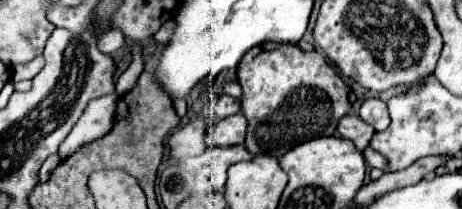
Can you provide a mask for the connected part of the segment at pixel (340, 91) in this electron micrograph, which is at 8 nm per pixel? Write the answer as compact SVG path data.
M259 44L257 48L251 48L243 56L237 68L237 82L243 88L241 112L249 122L245 148L253 156L267 154L267 156L281 158L285 152L289 152L289 148L295 148L305 140L313 140L319 136L333 136L337 132L335 130L337 122L351 108L347 100L349 88L335 72L335 68L331 68L319 52L303 52L295 44Z

